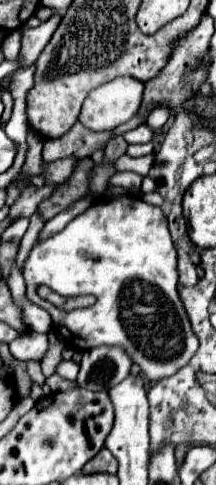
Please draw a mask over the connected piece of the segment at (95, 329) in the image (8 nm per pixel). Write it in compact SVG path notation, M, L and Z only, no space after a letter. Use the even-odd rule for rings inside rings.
M105 195L97 199L85 213L69 221L63 231L35 241L21 273L27 285L27 299L51 315L53 327L63 335L65 343L69 343L69 337L73 337L77 339L79 349L121 345L131 355L133 363L141 367L141 373L149 381L159 381L177 373L183 365L189 363L189 359L195 355L195 349L199 347L199 341L191 331L191 323L177 293L177 251L169 235L167 217L161 207L149 205L139 197L123 195L111 199ZM39 285L47 285L59 295L95 295L97 301L91 307L67 313L41 299L37 295Z

